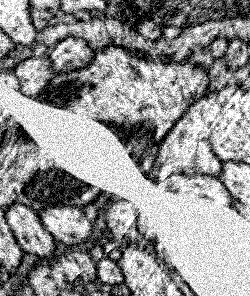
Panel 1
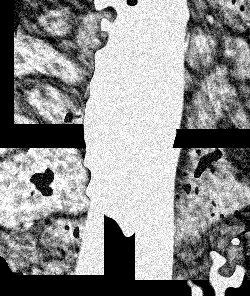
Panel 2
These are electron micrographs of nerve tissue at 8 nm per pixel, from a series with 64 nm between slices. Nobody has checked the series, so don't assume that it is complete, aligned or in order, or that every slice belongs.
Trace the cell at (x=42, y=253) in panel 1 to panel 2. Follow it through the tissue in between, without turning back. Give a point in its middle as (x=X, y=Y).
(x=196, y=46)

